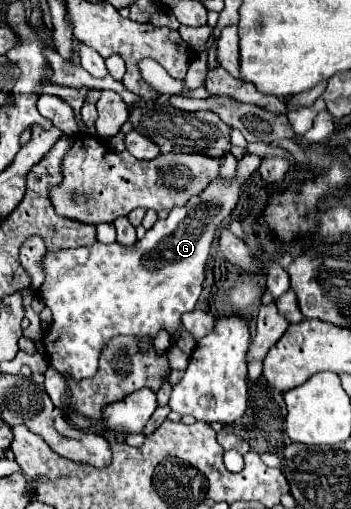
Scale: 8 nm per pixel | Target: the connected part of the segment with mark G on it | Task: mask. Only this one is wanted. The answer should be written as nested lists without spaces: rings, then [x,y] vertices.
[[[246,155],[242,161],[238,161],[238,177],[232,185],[224,185],[218,177],[200,195],[192,197],[188,205],[172,209],[166,219],[158,219],[154,227],[148,229],[146,235],[130,247],[120,243],[94,243],[92,247],[60,249],[56,253],[46,253],[42,257],[42,269],[46,279],[38,289],[38,295],[52,311],[52,323],[44,337],[44,349],[50,359],[50,367],[56,369],[60,375],[82,381],[96,375],[100,353],[108,345],[110,337],[130,335],[138,339],[138,347],[142,351],[148,351],[160,329],[166,329],[170,335],[174,335],[182,325],[182,315],[192,311],[200,297],[210,245],[222,221],[234,209],[240,195],[240,185],[260,167],[260,161],[262,157],[258,155]]]

